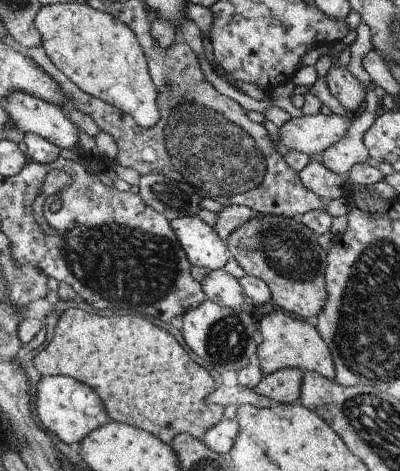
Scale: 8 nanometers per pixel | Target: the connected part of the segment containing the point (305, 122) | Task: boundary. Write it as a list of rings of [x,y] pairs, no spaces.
[[[322,113],[303,115],[289,119],[280,126],[279,138],[281,144],[287,146],[289,151],[306,155],[321,154],[345,136],[351,121],[353,119],[349,113],[346,120],[334,113],[330,116]]]

